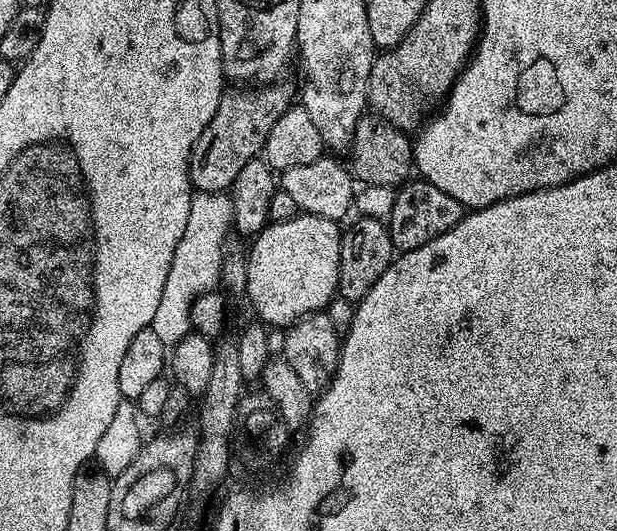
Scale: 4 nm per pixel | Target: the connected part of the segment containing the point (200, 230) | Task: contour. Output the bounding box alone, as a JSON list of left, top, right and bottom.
[150,193,232,348]

